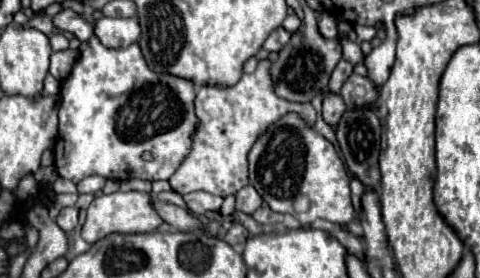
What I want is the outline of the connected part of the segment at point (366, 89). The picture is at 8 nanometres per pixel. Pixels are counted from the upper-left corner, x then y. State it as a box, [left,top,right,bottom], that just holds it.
[340,74,376,108]

